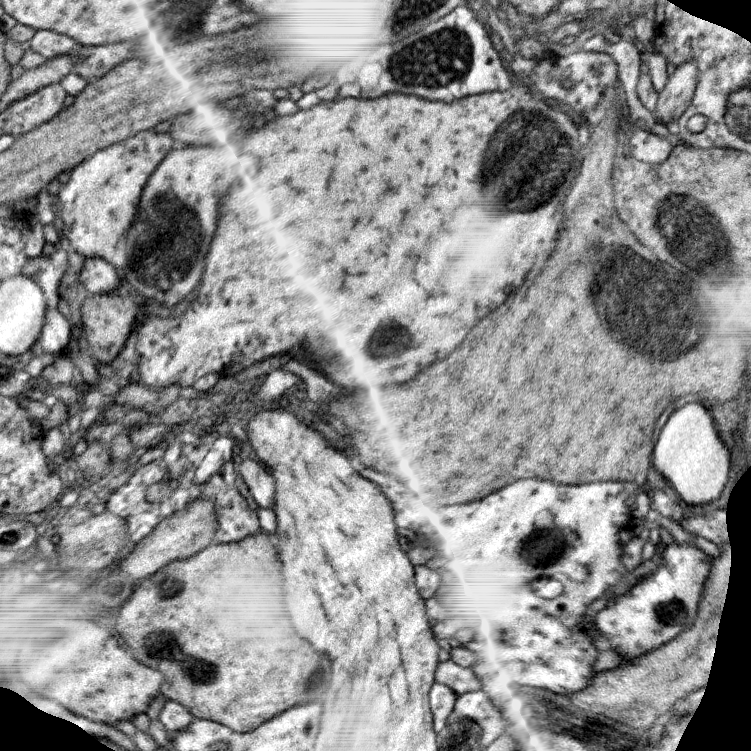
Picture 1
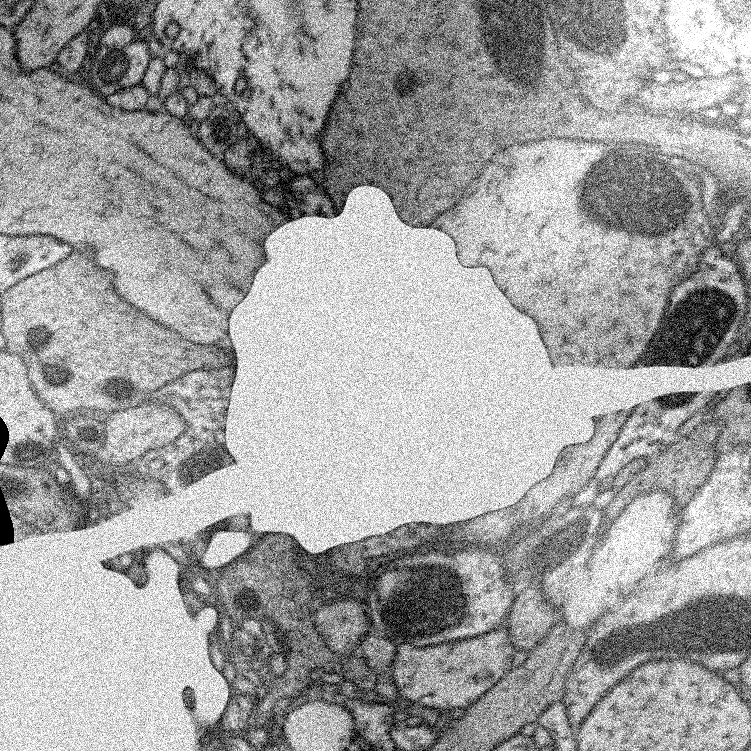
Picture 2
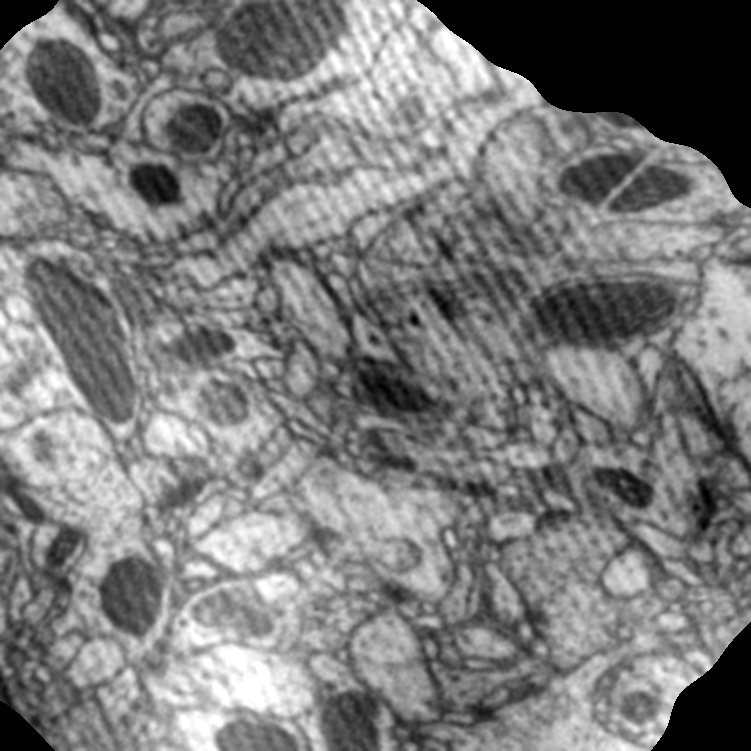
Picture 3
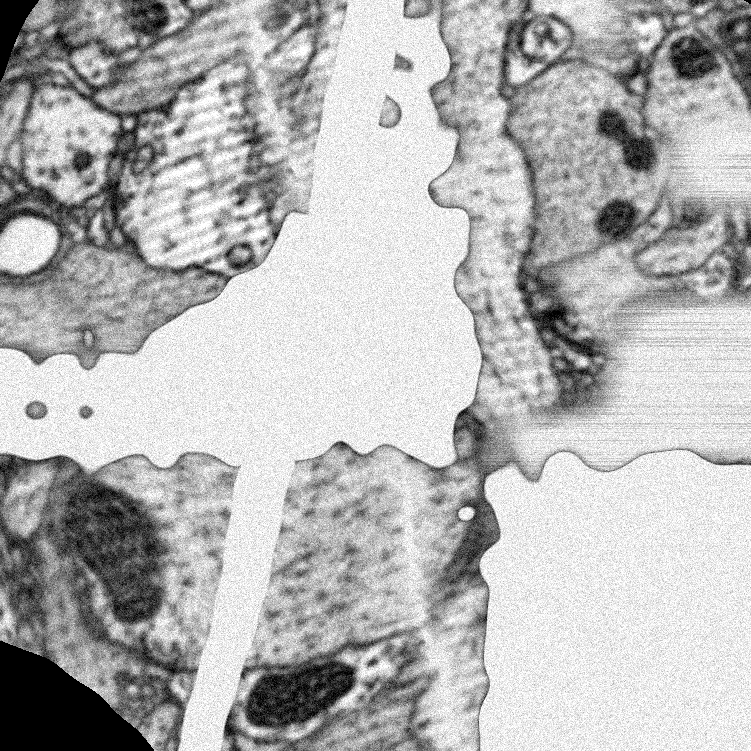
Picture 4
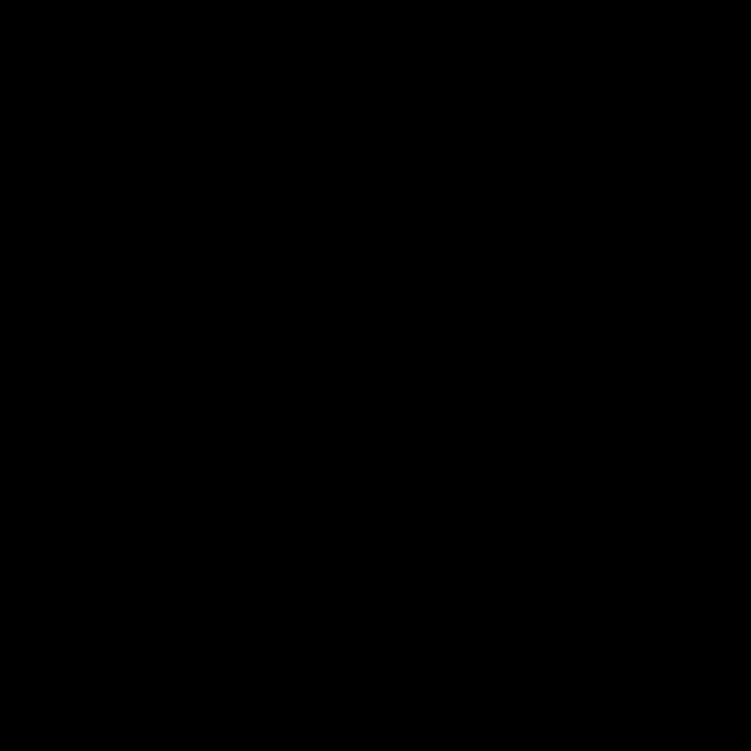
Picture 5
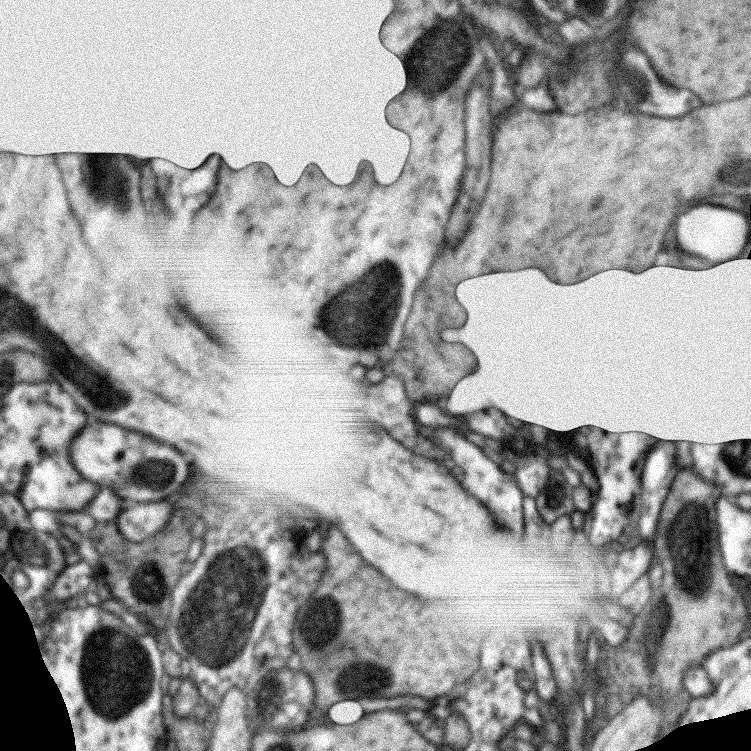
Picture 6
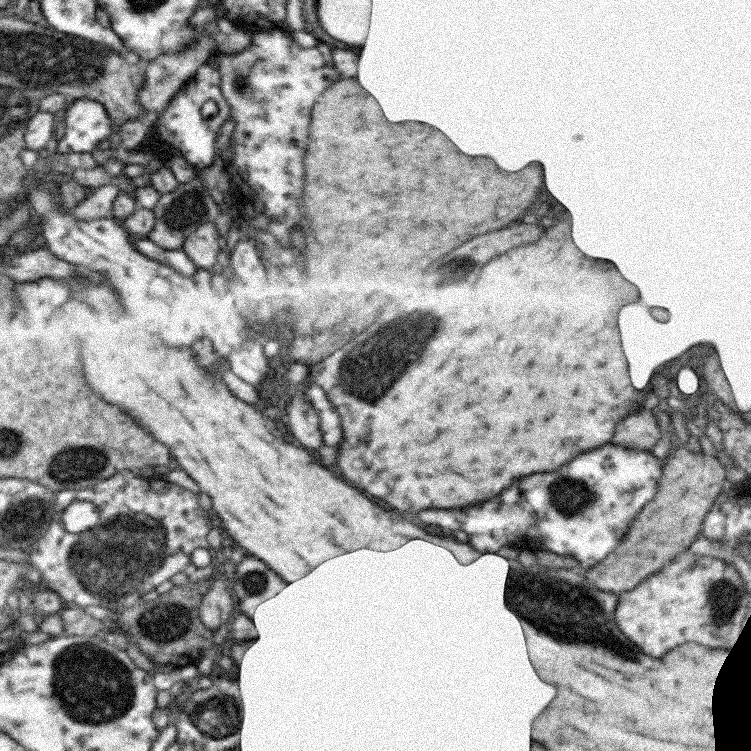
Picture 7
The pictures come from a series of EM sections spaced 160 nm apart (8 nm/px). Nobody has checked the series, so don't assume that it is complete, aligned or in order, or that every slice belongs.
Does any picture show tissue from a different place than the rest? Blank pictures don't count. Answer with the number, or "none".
3

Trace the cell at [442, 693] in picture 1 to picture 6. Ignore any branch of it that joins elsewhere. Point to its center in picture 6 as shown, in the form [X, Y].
[629, 565]

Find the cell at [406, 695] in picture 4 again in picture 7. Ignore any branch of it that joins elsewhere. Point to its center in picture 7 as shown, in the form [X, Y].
[687, 484]

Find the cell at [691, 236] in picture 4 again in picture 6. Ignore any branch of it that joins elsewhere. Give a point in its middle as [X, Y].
[230, 741]

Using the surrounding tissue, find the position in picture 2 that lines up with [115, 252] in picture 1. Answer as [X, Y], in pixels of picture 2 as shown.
[411, 650]

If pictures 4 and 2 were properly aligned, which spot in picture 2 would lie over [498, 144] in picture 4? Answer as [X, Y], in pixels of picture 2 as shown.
[132, 277]

